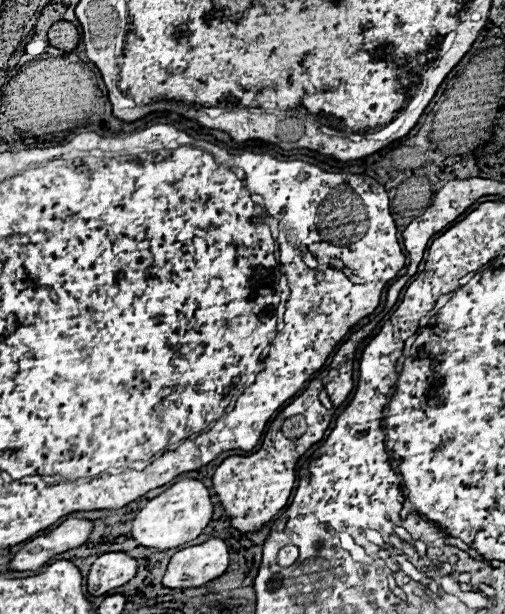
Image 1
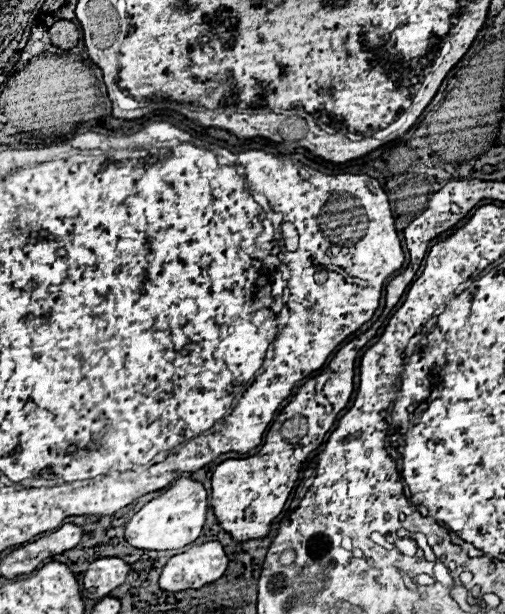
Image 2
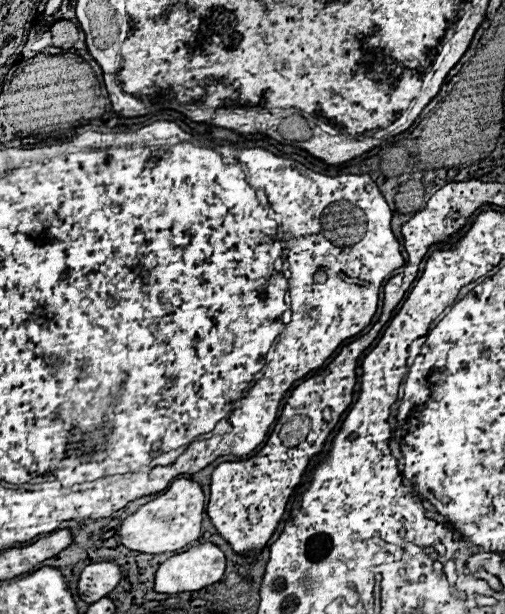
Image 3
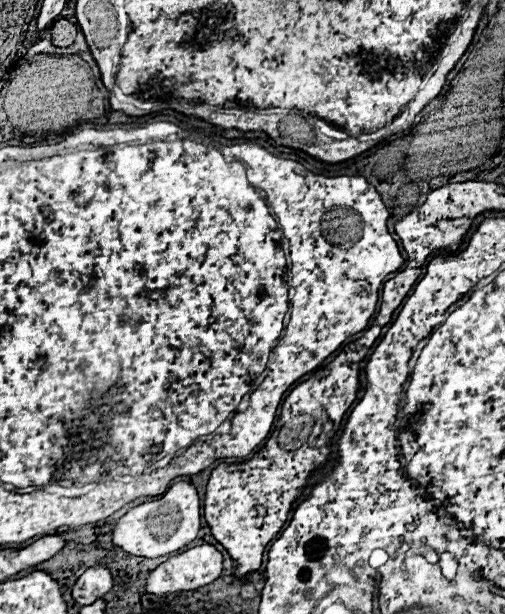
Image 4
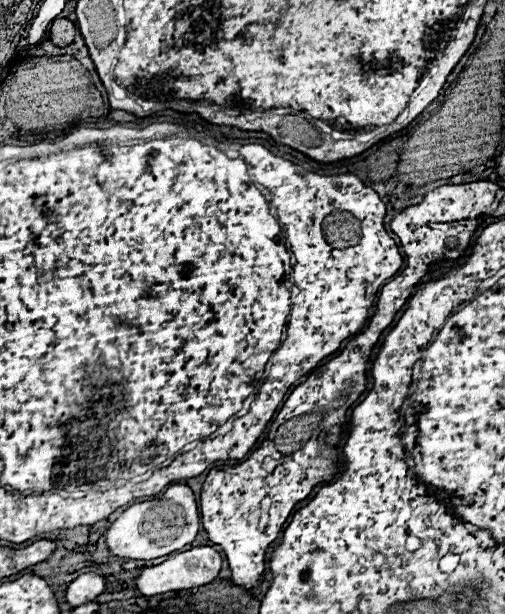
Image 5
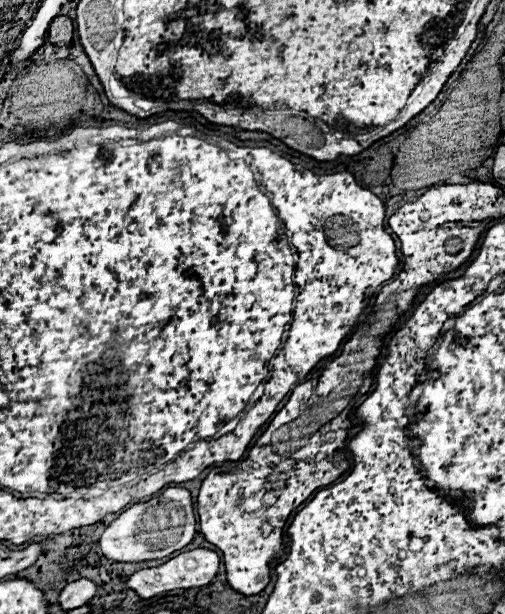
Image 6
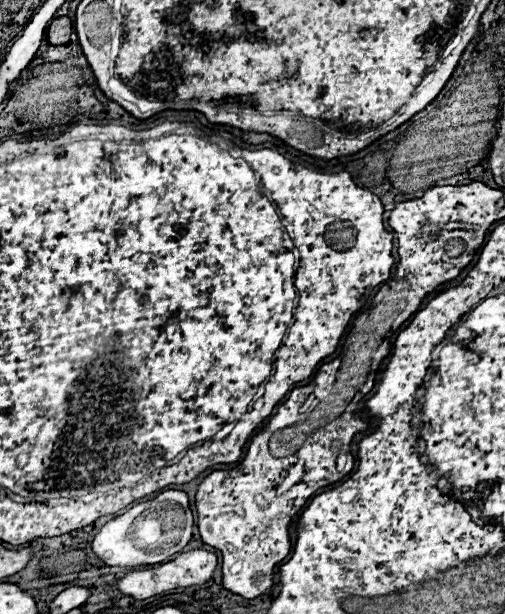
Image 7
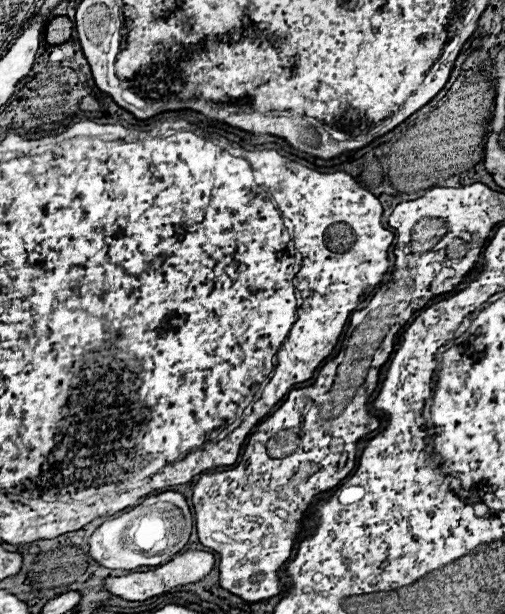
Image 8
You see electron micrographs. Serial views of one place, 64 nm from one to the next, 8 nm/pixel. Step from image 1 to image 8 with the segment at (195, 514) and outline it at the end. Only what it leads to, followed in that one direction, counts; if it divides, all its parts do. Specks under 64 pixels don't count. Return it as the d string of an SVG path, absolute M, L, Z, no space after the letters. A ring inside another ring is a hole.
M162 492L146 498L128 514L102 522L88 540L90 560L110 570L134 570L138 566L160 566L178 554L192 532L192 514L186 498L178 492Z

